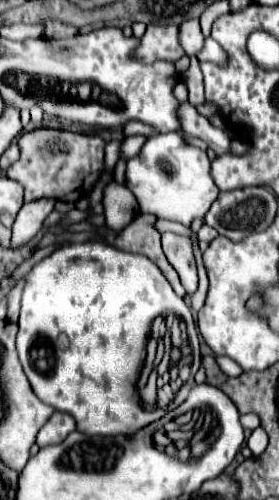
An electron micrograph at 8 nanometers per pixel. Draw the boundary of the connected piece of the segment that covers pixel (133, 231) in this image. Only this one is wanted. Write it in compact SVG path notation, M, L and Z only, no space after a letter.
M139 214L123 232L117 234L115 238L115 246L127 252L137 252L143 254L147 258L151 258L161 272L165 274L165 278L169 280L169 284L173 286L173 290L185 298L185 288L181 286L181 280L175 272L175 268L169 264L169 260L165 258L163 250L161 250L161 242L159 242L159 232L155 228L155 222L159 218L151 216L151 214Z

